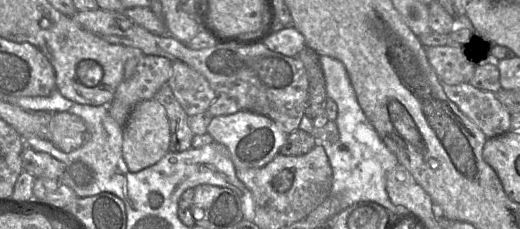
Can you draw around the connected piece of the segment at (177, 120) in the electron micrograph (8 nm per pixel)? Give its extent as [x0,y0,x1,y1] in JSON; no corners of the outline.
[154,82,194,152]

